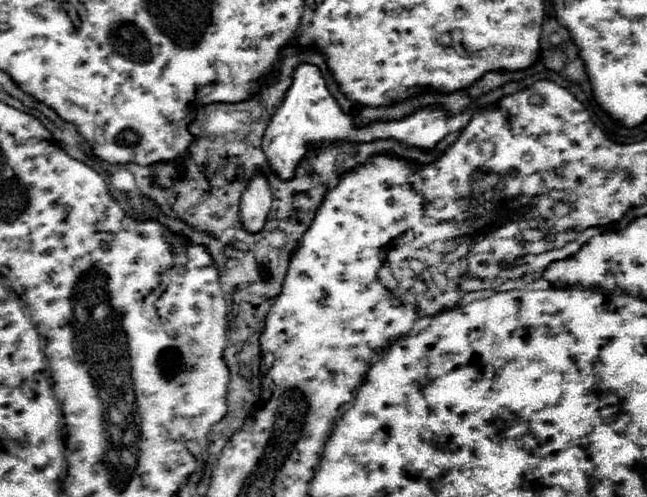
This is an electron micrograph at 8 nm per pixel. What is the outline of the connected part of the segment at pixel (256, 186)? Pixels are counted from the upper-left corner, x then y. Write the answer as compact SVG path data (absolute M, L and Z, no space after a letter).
M262 175L252 177L246 193L240 199L240 221L248 233L262 231L268 211L272 205L272 193L268 189L268 181Z

